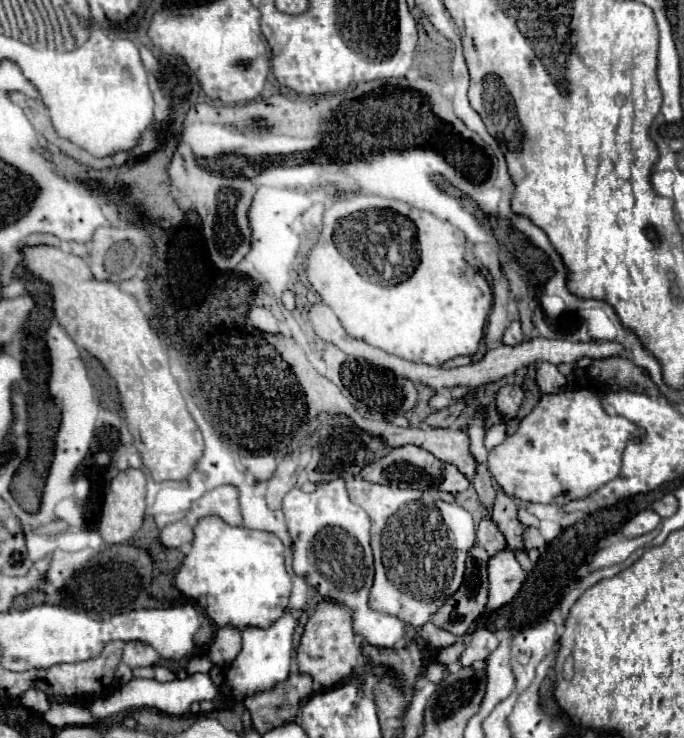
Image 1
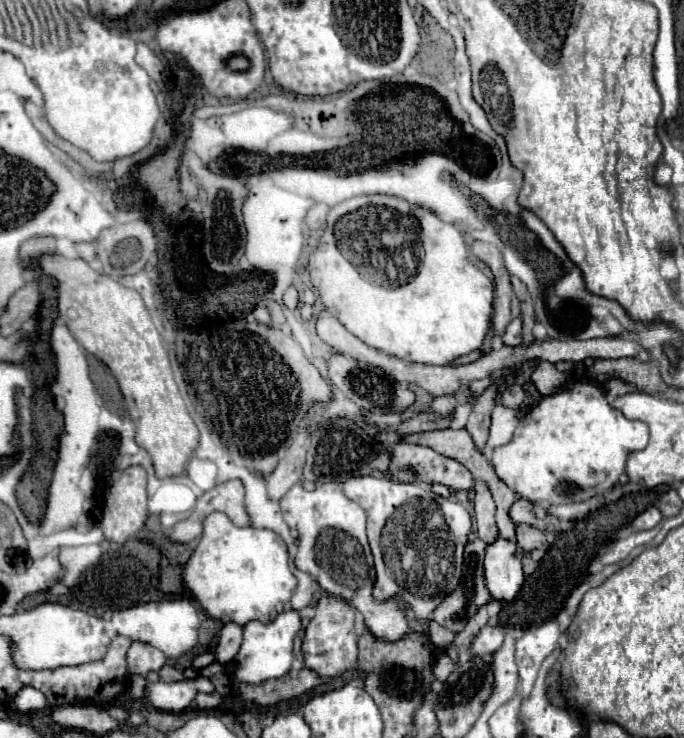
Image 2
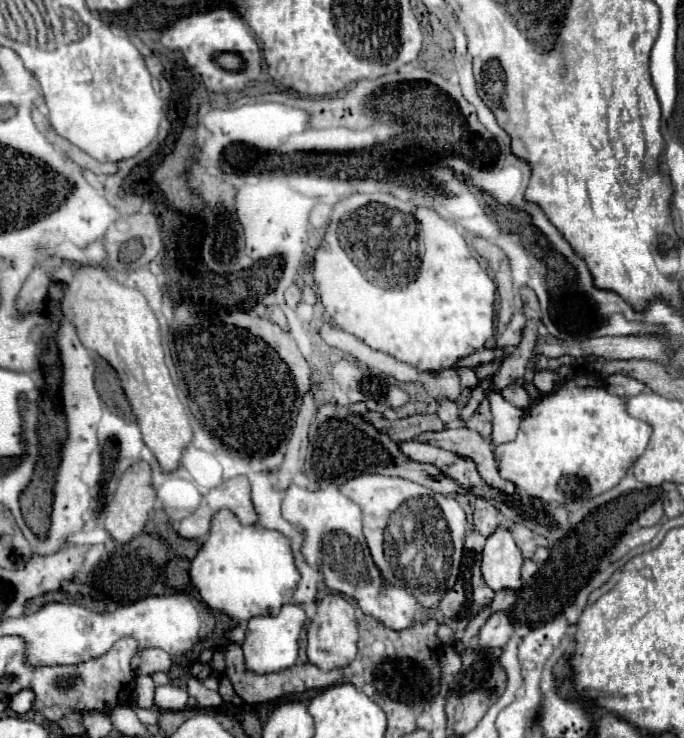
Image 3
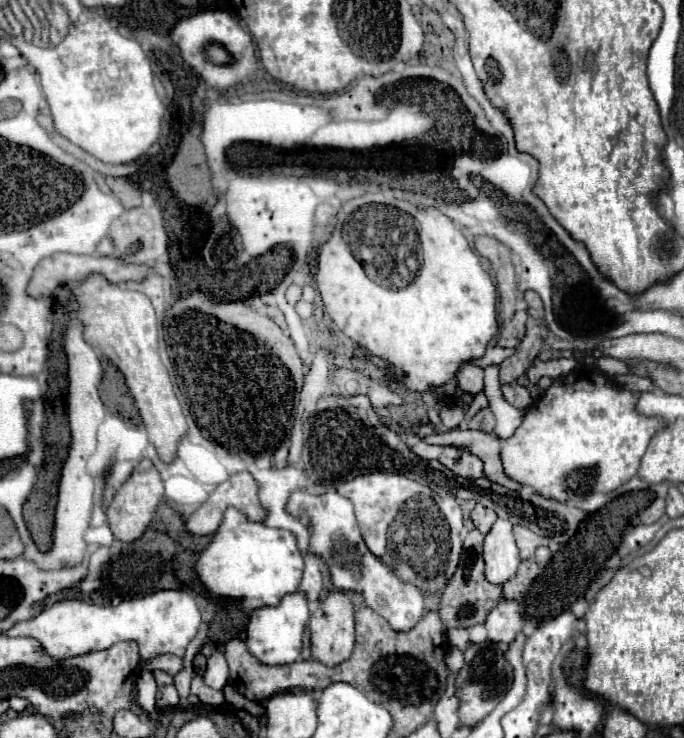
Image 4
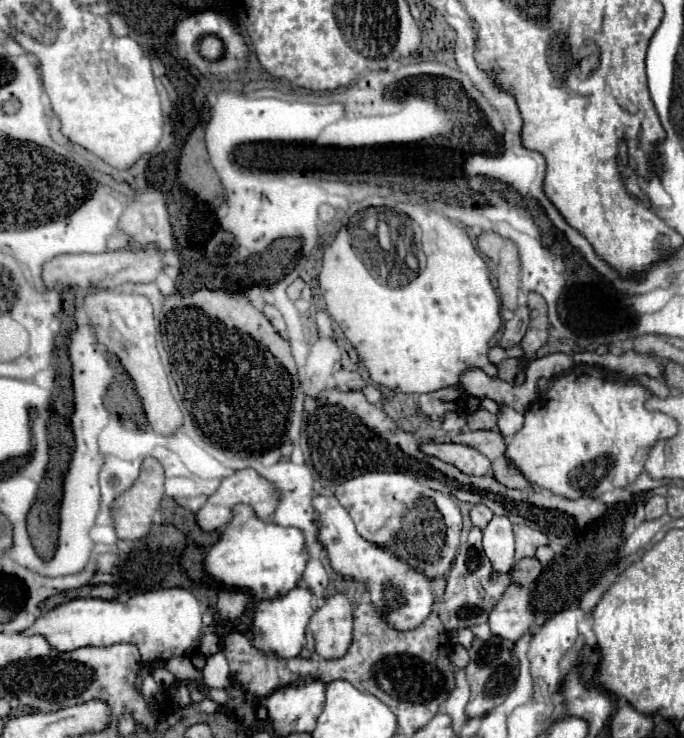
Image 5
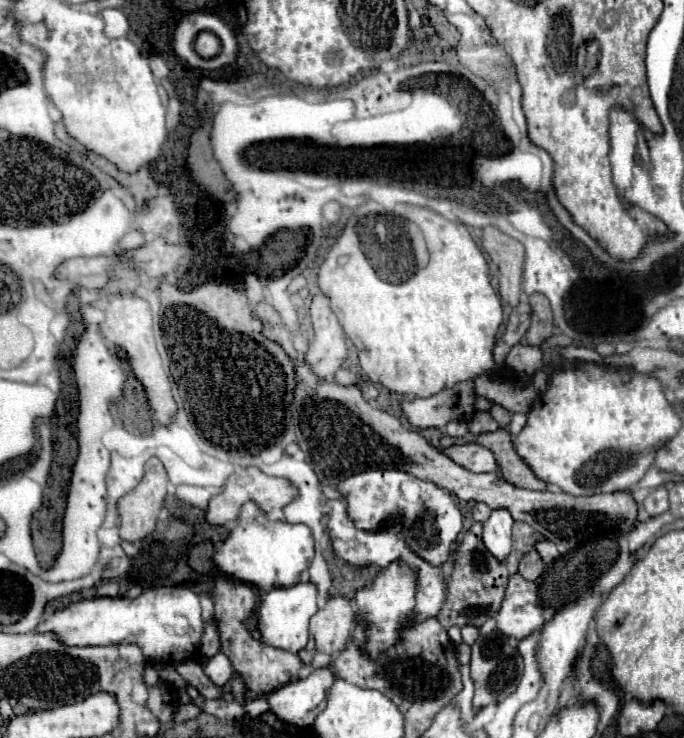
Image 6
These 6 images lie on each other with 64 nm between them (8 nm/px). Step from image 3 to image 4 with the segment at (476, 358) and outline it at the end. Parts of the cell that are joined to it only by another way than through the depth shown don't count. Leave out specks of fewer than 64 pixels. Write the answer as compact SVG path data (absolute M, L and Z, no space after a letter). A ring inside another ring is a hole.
M494 346L494 348L488 348L482 358L474 360L474 364L478 364L480 368L486 368L490 364L500 364L502 360L506 360L508 356L512 356L515 351L515 348L500 348L500 346Z

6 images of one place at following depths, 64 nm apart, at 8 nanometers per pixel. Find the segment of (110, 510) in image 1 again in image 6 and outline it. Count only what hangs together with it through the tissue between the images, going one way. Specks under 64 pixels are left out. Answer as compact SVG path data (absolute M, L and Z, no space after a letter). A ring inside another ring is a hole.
M150 458L142 482L118 502L120 538L136 542L154 532L166 498L168 476L158 458Z

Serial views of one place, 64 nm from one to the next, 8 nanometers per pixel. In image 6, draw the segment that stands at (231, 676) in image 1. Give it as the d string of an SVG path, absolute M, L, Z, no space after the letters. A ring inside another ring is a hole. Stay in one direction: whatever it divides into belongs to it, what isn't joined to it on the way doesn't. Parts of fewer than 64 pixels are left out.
M298 582L288 588L276 586L276 588L268 590L258 608L258 630L262 632L262 642L288 650L292 654L298 654L298 650L302 650L306 646L308 636L310 636L308 620L318 610L316 596L318 596L318 588L312 582Z

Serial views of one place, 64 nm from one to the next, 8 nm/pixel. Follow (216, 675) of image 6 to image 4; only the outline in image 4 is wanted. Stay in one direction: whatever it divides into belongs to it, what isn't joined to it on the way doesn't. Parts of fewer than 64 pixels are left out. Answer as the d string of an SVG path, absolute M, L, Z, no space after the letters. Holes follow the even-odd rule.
M220 650L210 656L210 670L206 670L204 676L208 678L206 684L214 690L222 690L226 686L226 682L228 682L228 664L226 664L226 658Z

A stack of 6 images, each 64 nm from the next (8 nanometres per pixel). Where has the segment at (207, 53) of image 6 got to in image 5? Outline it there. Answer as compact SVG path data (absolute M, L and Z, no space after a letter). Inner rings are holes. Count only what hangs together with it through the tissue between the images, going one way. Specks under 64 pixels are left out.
M206 35L200 40L200 54L208 60L217 60L224 54L224 47L219 38L214 35Z

